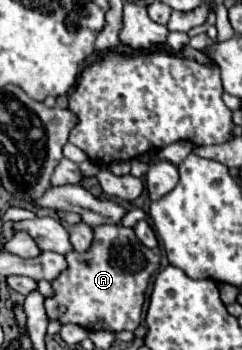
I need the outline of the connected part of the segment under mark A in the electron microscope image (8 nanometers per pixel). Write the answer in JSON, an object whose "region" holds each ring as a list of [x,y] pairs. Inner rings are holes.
{"region":[[[99,225],[93,229],[93,243],[89,247],[89,251],[79,253],[79,251],[69,251],[65,255],[67,259],[67,269],[51,281],[51,287],[55,291],[53,297],[45,299],[45,313],[47,319],[53,321],[57,319],[61,325],[67,323],[75,323],[85,327],[87,331],[113,331],[119,333],[123,329],[135,331],[141,323],[141,311],[143,311],[143,303],[145,303],[145,291],[149,287],[149,279],[159,271],[159,263],[161,263],[161,251],[159,249],[145,249],[137,235],[133,233],[133,229],[123,227],[123,225]],[[59,305],[65,305],[65,311],[59,311]]]}

